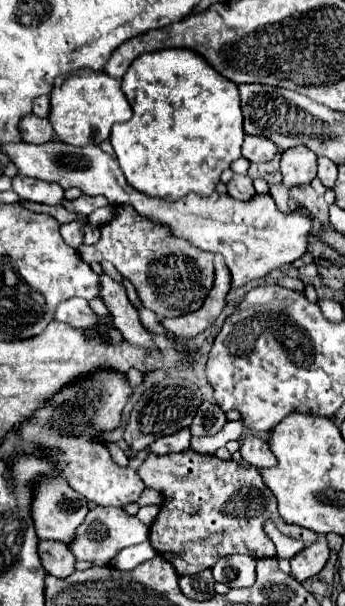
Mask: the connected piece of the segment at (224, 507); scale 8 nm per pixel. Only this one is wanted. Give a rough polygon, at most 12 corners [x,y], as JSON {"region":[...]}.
{"region":[[185,450],[139,468],[151,546],[179,576],[275,556],[287,526],[259,470]]}

